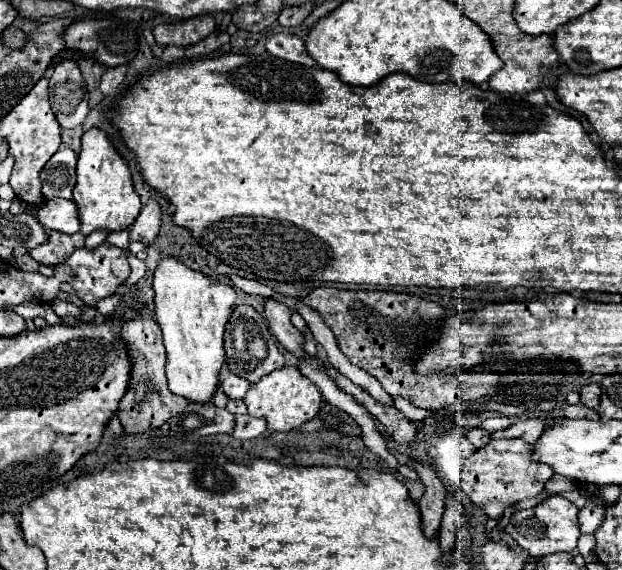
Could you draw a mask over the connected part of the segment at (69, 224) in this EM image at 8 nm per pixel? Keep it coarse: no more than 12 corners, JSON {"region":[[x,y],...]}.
{"region":[[44,201],[36,217],[44,229],[80,231],[74,201]]}

